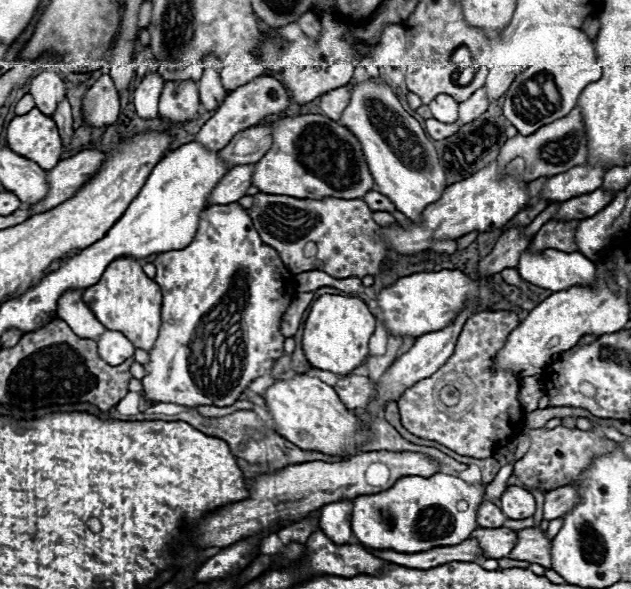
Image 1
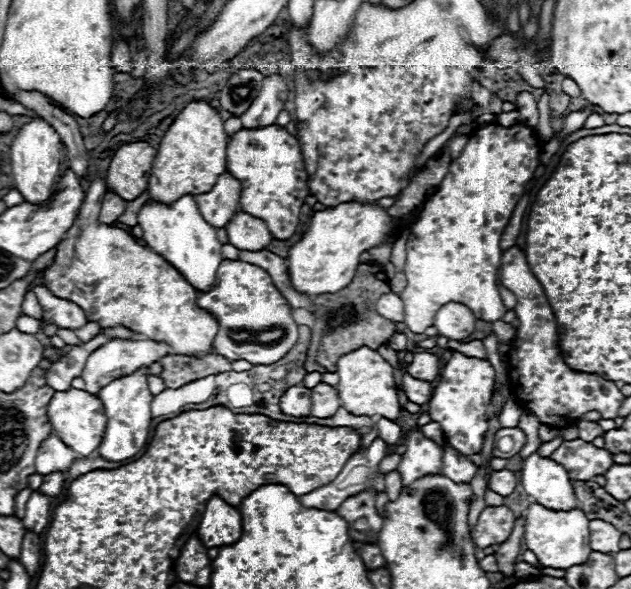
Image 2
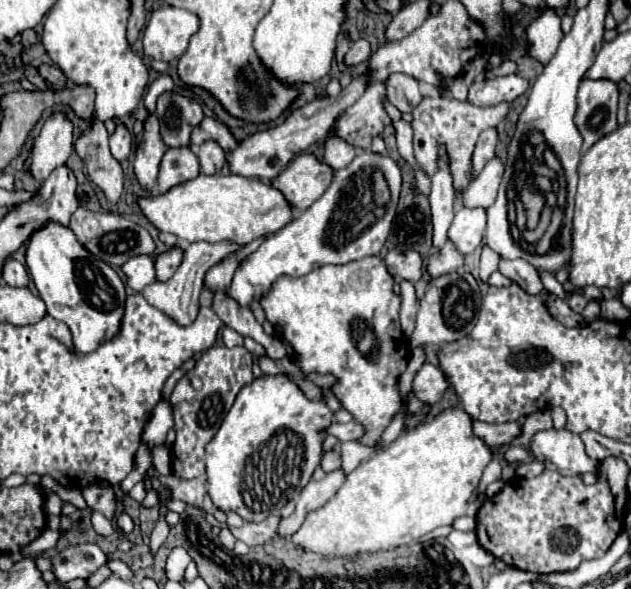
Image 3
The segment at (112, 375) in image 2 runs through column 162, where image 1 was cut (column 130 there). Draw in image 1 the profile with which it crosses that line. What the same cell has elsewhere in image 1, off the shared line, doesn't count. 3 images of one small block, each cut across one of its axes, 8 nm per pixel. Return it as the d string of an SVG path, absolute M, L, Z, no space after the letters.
M104 330L104 334L96 340L96 344L98 344L100 358L110 366L118 366L126 358L132 358L136 350L130 344L130 340L122 332L116 332L116 330Z

